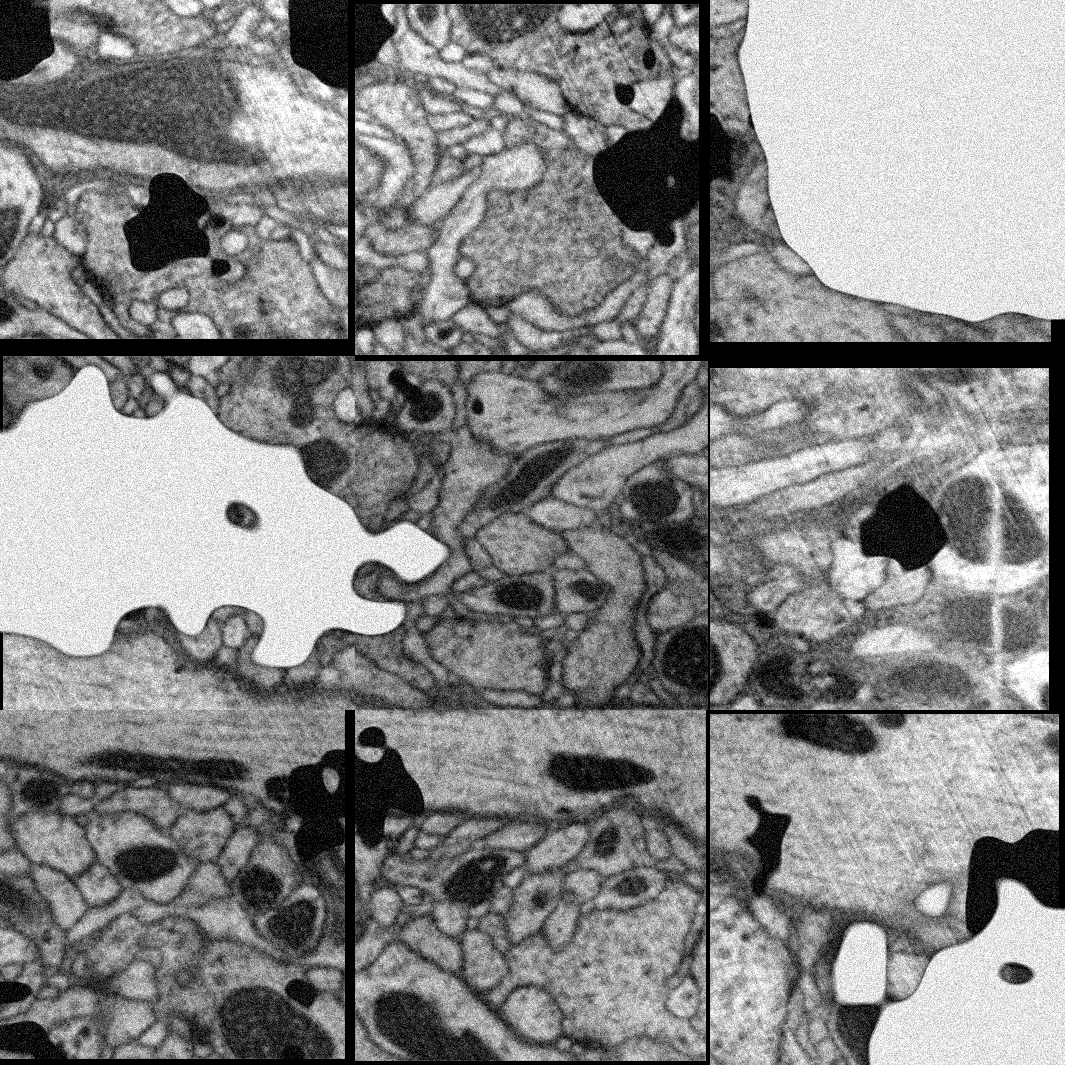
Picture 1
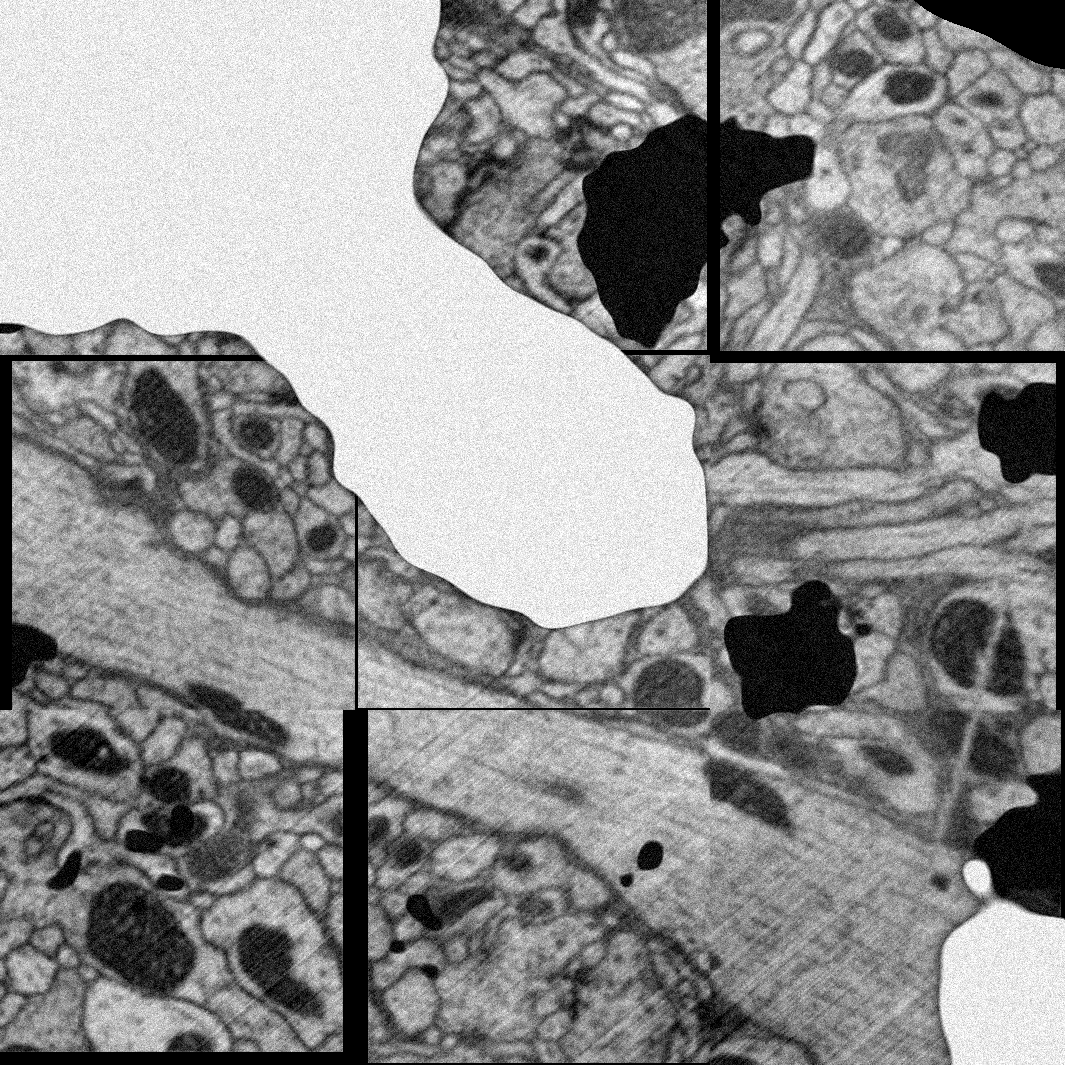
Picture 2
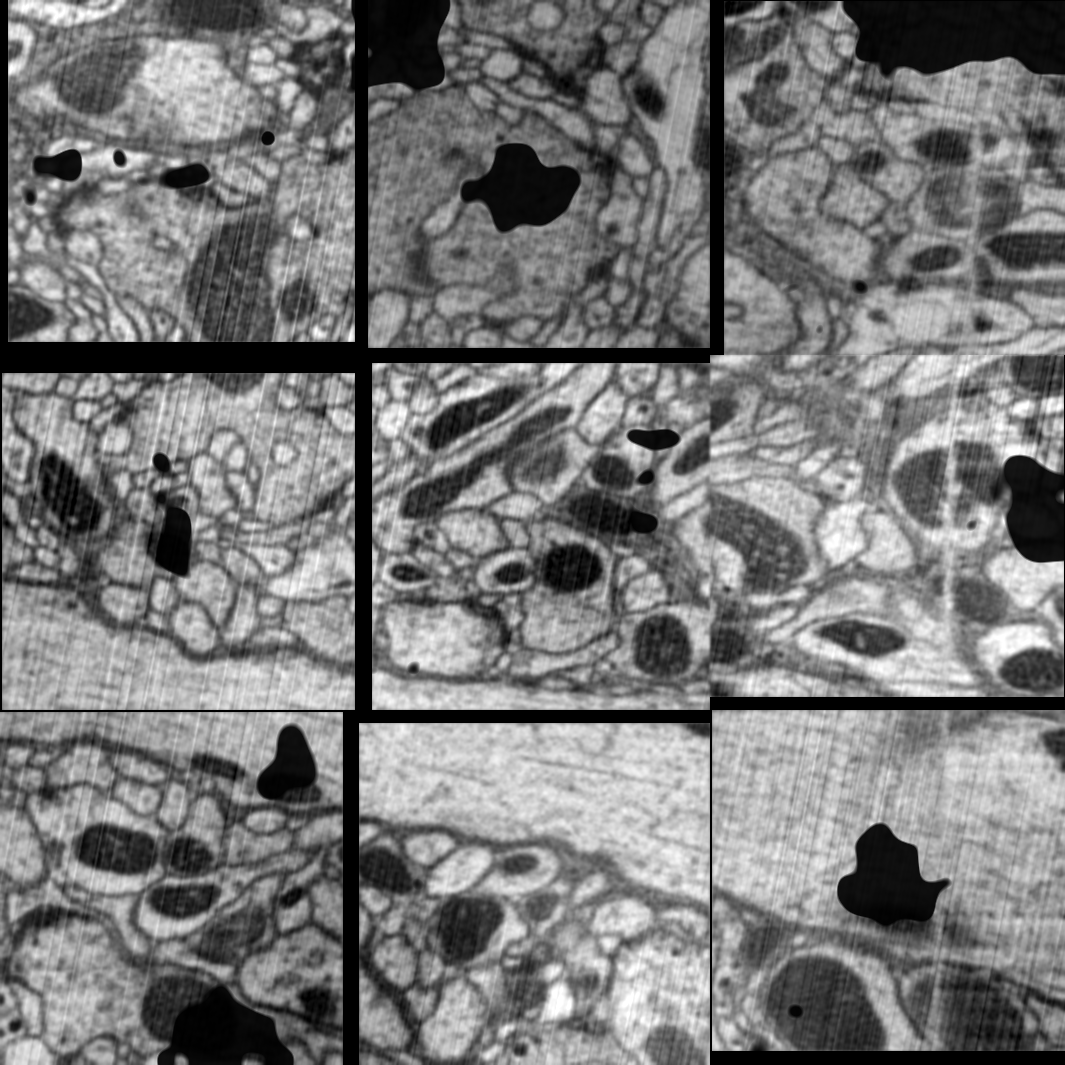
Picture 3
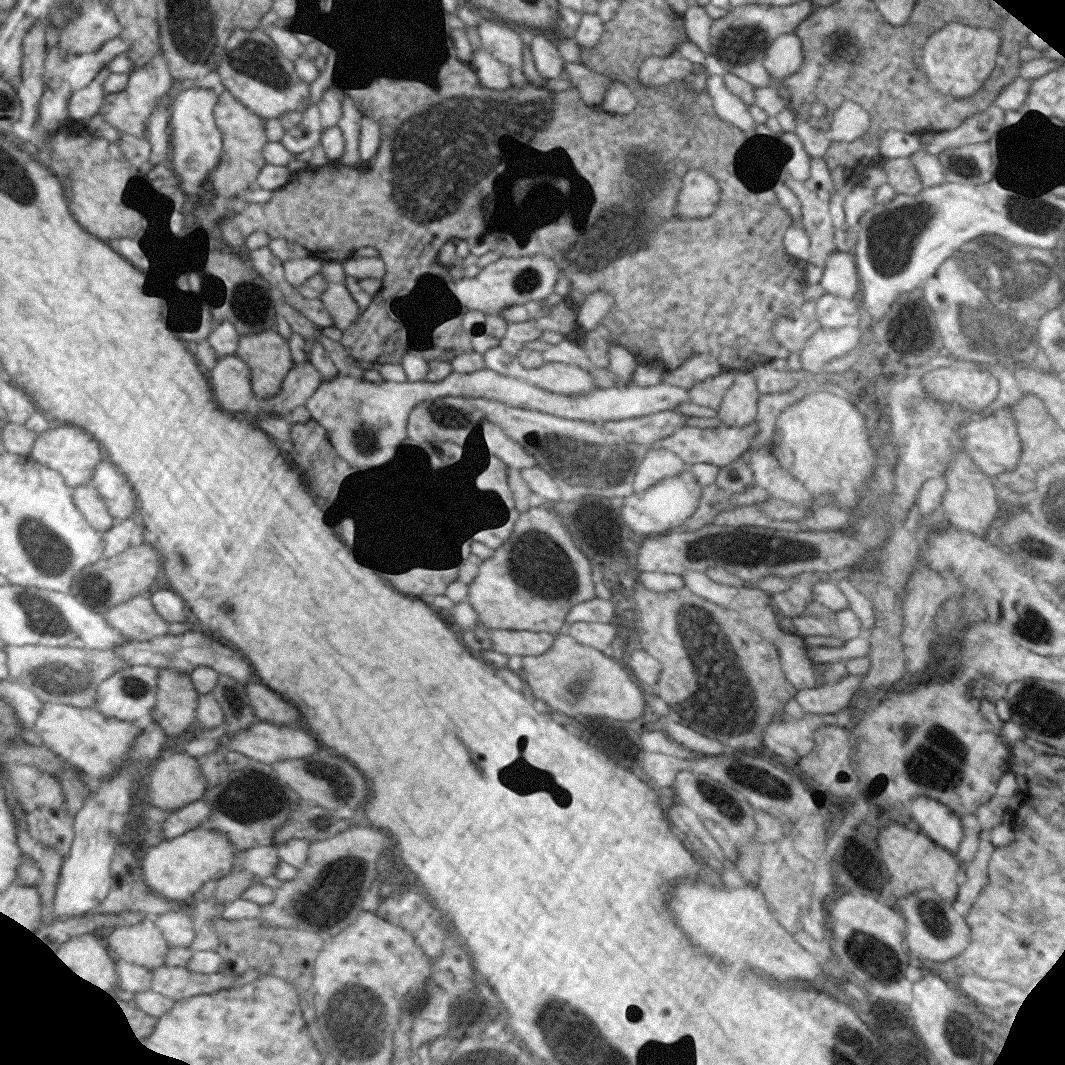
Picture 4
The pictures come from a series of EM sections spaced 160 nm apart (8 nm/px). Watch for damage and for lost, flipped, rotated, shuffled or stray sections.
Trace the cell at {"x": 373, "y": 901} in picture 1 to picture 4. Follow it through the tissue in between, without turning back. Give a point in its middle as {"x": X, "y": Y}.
{"x": 129, "y": 694}

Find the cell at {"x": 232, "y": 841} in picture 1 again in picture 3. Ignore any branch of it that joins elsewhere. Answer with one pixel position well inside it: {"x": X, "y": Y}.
{"x": 172, "y": 814}

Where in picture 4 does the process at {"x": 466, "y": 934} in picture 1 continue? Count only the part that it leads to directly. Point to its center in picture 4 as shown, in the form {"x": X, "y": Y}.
{"x": 176, "y": 781}

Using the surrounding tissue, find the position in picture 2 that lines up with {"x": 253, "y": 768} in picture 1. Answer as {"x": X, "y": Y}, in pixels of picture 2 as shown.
{"x": 218, "y": 695}

